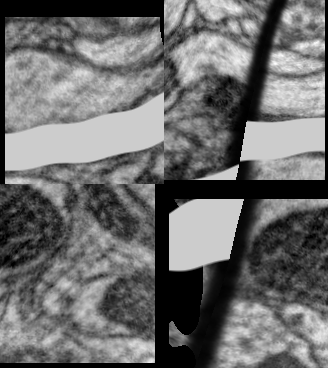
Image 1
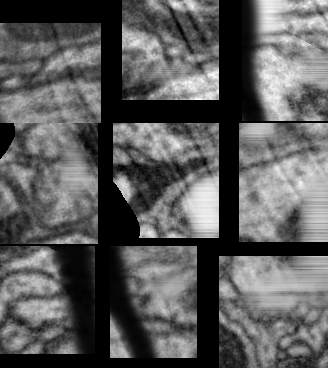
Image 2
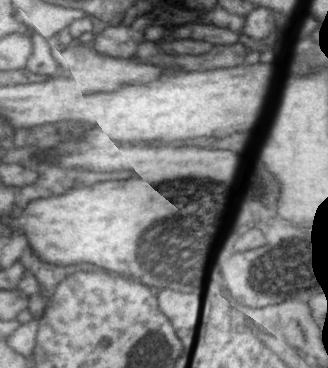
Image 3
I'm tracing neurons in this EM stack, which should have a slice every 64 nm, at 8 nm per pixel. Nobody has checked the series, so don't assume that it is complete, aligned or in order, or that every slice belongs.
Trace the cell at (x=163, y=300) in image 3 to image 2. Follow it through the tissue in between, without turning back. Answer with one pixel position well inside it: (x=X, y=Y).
(x=183, y=4)

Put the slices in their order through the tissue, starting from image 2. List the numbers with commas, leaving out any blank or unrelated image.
2, 1, 3

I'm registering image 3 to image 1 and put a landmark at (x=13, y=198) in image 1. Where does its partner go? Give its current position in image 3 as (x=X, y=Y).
(x=212, y=194)

